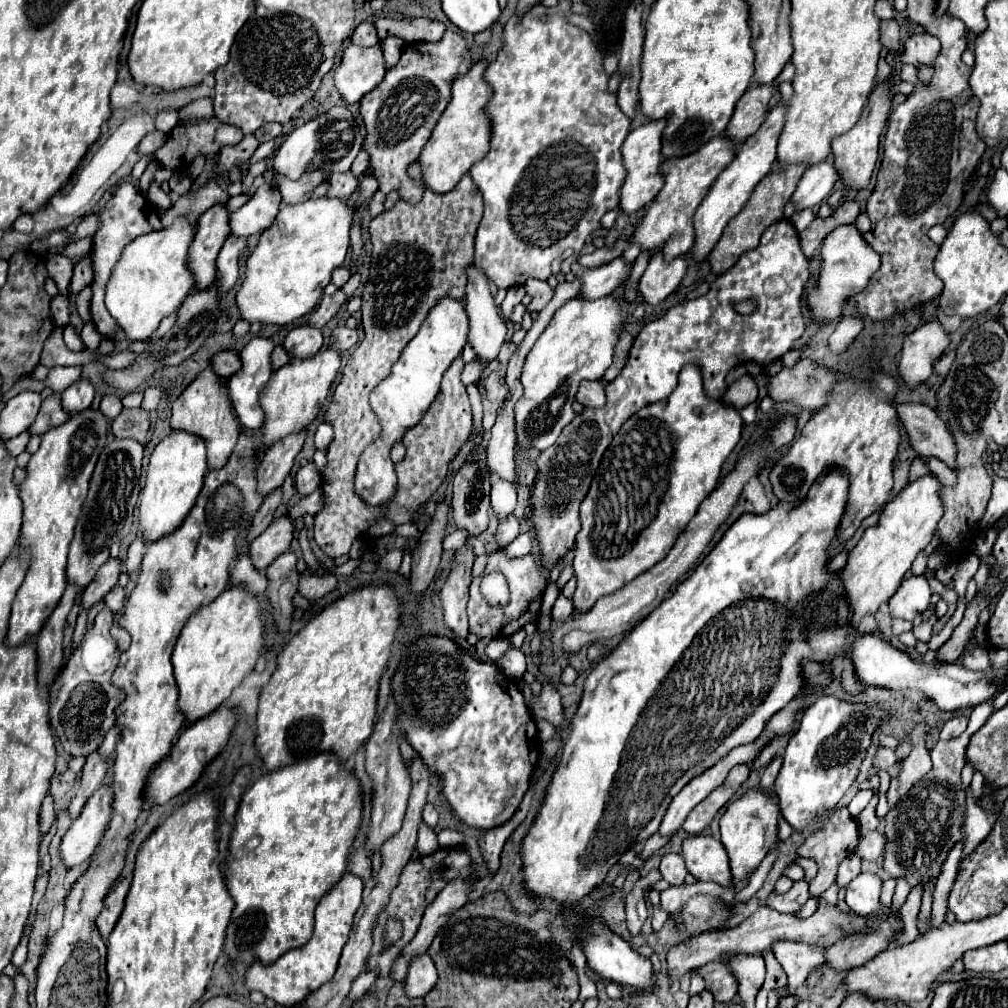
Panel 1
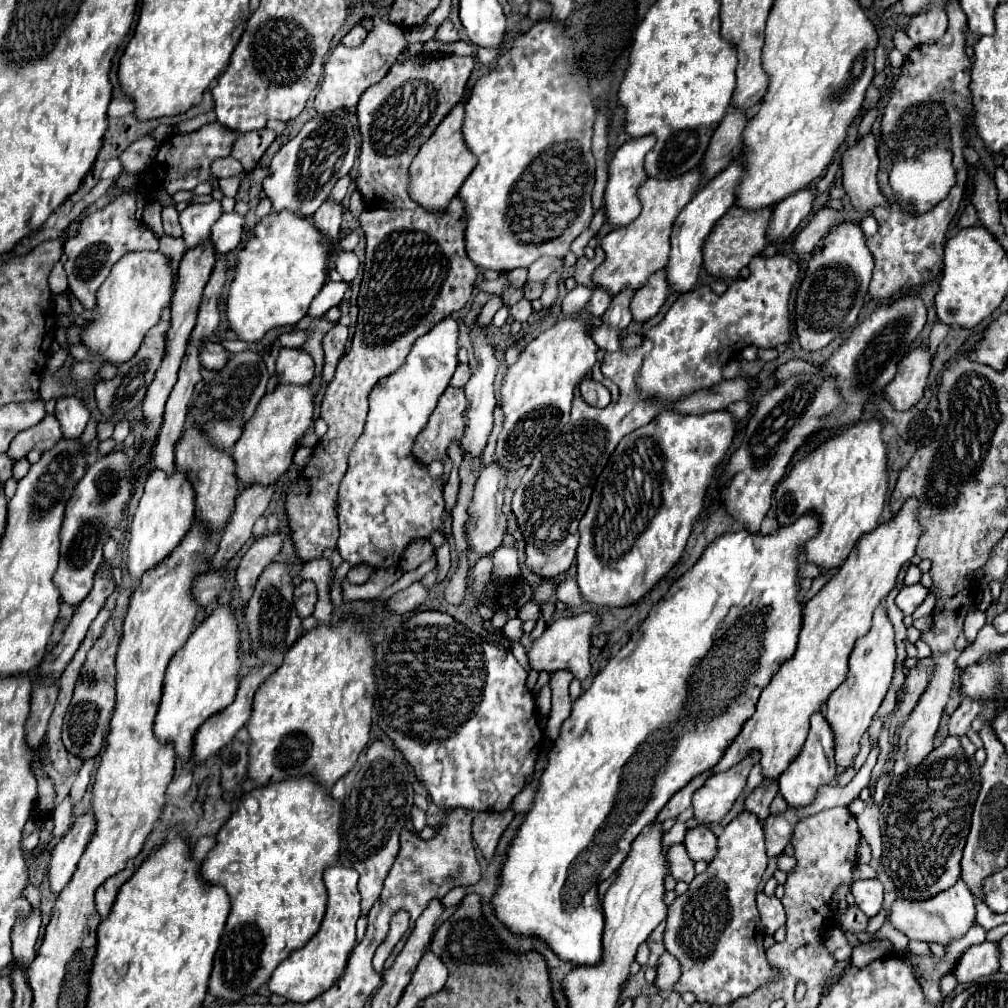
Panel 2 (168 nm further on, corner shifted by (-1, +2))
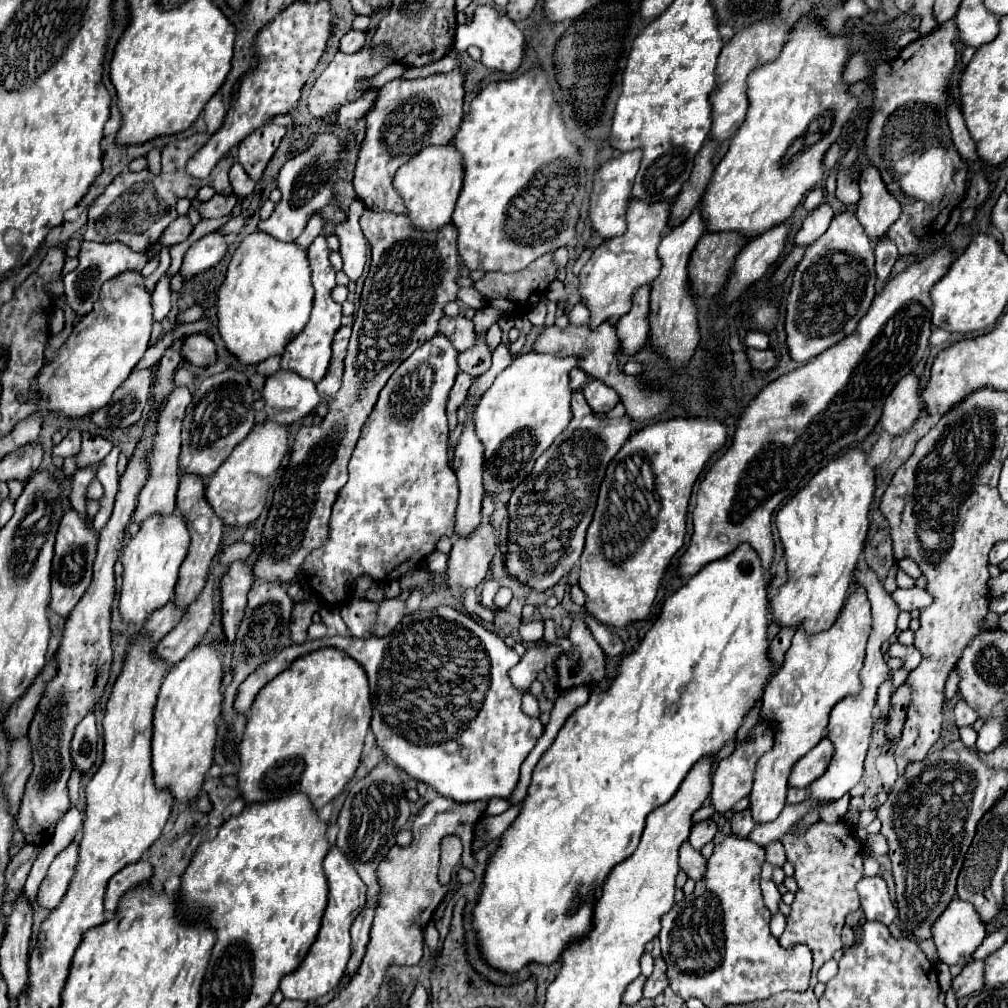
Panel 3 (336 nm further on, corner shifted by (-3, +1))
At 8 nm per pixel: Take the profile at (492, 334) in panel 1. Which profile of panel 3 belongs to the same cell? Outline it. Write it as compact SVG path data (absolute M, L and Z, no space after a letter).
M468 394L464 430L462 430L462 436L454 450L454 472L458 476L458 486L460 486L460 498L458 498L458 510L456 510L456 534L458 536L466 536L466 532L472 532L482 520L480 508L482 508L482 498L484 498L482 496L484 494L484 486L482 486L484 444L480 442L480 438L474 432L474 412L476 412L476 400L472 400L472 396Z

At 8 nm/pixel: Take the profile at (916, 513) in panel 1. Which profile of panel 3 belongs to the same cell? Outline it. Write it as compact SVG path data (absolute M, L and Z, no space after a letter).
M854 584L842 612L828 630L816 634L808 634L804 628L796 630L780 670L770 678L764 690L760 706L760 716L774 724L774 746L758 760L750 792L749 808L760 824L772 822L784 808L788 776L794 764L822 740L832 706L844 696L862 690L858 672L864 662L870 624L872 612L866 590L864 586Z

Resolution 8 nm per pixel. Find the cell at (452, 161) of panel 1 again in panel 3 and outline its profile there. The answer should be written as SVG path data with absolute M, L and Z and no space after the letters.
M452 142L444 146L426 146L418 156L406 162L394 176L394 188L404 198L408 218L422 230L438 230L450 222L464 180L464 164Z

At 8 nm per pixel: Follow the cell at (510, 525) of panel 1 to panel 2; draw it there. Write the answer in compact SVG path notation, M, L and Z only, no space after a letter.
M494 461L490 467L480 471L476 489L472 495L472 501L468 505L468 521L466 521L466 539L468 539L468 549L474 551L476 555L492 555L506 533L506 515L502 513L502 495L506 489L506 471L502 471Z

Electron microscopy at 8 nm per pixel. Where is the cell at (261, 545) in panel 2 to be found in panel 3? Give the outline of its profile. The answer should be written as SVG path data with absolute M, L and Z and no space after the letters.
M246 560L232 562L222 576L222 624L226 640L232 642L238 634L244 610L246 610L246 596L254 582L252 568L246 564Z

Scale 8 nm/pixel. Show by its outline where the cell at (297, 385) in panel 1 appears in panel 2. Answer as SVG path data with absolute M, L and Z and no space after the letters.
M278 385L272 393L266 393L266 397L260 401L256 413L252 415L250 423L244 427L244 435L236 441L234 451L230 451L234 463L236 463L236 477L244 487L250 485L274 485L290 467L292 457L298 449L298 439L310 429L312 415L314 415L314 393L310 385L304 387L292 387L292 385Z

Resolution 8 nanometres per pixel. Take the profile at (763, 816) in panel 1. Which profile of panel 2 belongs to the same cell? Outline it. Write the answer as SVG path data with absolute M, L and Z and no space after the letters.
M740 813L718 837L718 853L690 889L668 907L664 947L680 963L682 975L674 989L694 993L708 1005L730 1005L780 977L764 953L764 927L756 909L756 889L766 869L764 827L752 813Z

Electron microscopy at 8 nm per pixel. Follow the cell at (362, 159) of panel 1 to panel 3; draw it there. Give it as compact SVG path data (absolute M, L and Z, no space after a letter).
M316 212L314 216L310 216L308 226L306 226L306 230L302 232L302 236L298 236L296 244L300 244L300 246L308 248L308 246L312 244L312 240L322 232L322 226L324 226L324 216L322 216L320 212Z

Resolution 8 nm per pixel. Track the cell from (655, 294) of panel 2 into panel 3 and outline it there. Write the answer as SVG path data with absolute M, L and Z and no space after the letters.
M642 286L634 294L630 312L618 320L620 346L628 356L636 354L636 350L640 350L648 340L650 332L648 314L650 314L650 286Z

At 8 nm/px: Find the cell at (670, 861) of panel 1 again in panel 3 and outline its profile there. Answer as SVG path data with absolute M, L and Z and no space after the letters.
M688 840L680 846L680 868L692 880L700 880L704 876L704 870L706 870L706 860L702 858L702 854L698 850L694 850L690 846Z

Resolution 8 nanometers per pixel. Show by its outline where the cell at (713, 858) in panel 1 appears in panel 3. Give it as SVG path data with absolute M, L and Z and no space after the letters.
M704 820L704 822L698 822L690 836L688 836L688 842L692 844L694 850L702 850L702 846L706 846L708 842L712 842L716 836L716 822L714 820Z

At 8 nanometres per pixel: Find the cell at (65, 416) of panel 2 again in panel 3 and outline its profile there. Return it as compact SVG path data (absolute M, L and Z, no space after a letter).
M70 430L64 436L64 440L58 446L54 446L54 454L62 456L62 458L76 456L78 452L80 452L80 430Z

